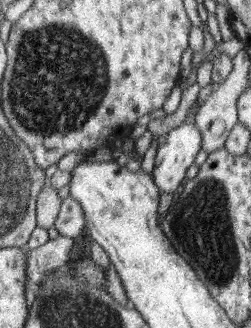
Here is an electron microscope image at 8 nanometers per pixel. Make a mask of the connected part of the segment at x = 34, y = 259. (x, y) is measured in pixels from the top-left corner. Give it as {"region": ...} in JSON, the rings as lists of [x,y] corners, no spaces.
{"region":[[[58,236],[58,239],[50,239],[44,246],[32,251],[27,250],[27,278],[38,284],[45,274],[52,273],[56,269],[64,269],[70,262],[71,245],[72,240]]]}

